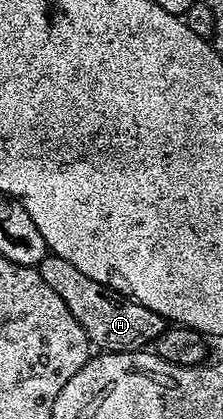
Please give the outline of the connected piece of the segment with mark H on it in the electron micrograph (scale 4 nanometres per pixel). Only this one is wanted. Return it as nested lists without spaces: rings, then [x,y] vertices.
[[[49,253],[47,258],[42,259],[38,269],[42,280],[46,280],[46,284],[58,292],[62,304],[70,308],[70,316],[82,324],[82,332],[86,332],[89,343],[97,351],[117,354],[144,350],[147,342],[148,345],[155,343],[156,337],[166,328],[165,320],[158,316],[158,312],[150,312],[150,308],[138,304],[131,296],[117,294],[108,286],[98,284],[98,280],[90,280],[90,276],[78,272],[78,268],[62,260],[62,256]]]

